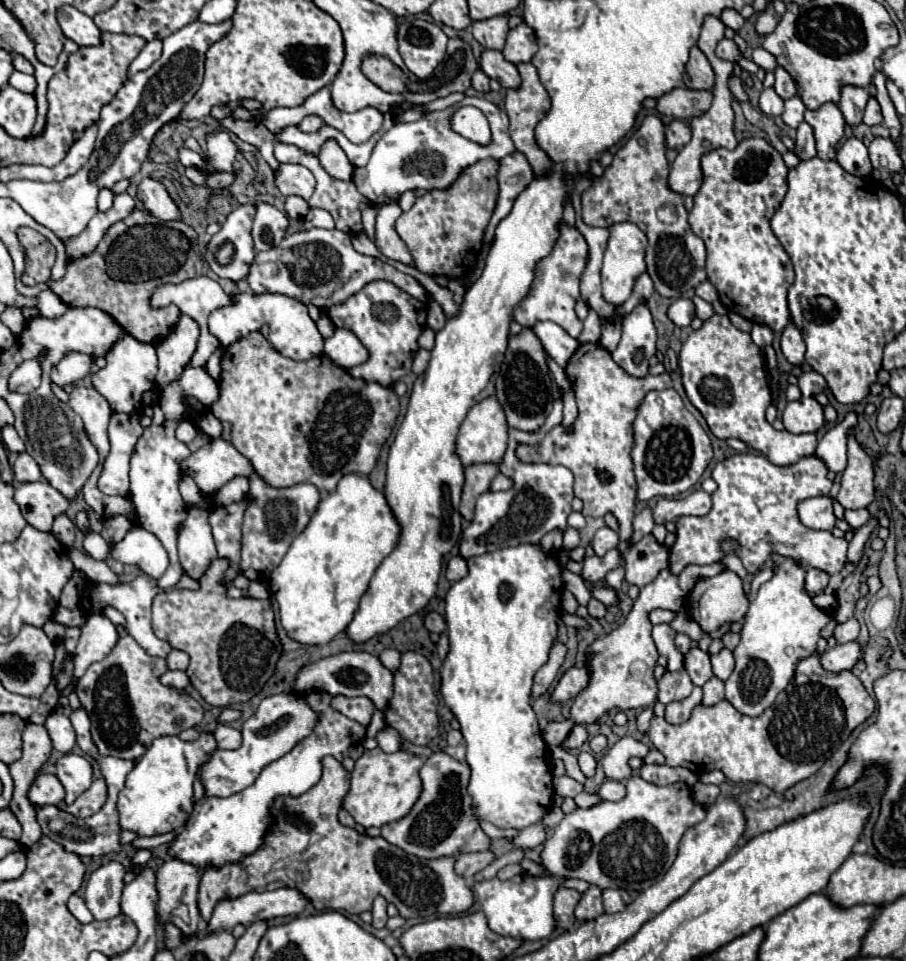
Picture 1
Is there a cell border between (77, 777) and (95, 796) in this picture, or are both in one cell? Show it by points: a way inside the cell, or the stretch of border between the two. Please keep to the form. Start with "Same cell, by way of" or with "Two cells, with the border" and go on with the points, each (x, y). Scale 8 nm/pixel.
Two cells, with the border (64, 803), (73, 804), (73, 802), (79, 796), (81, 796), (81, 794), (83, 794), (85, 790), (88, 790), (91, 787), (93, 779)

